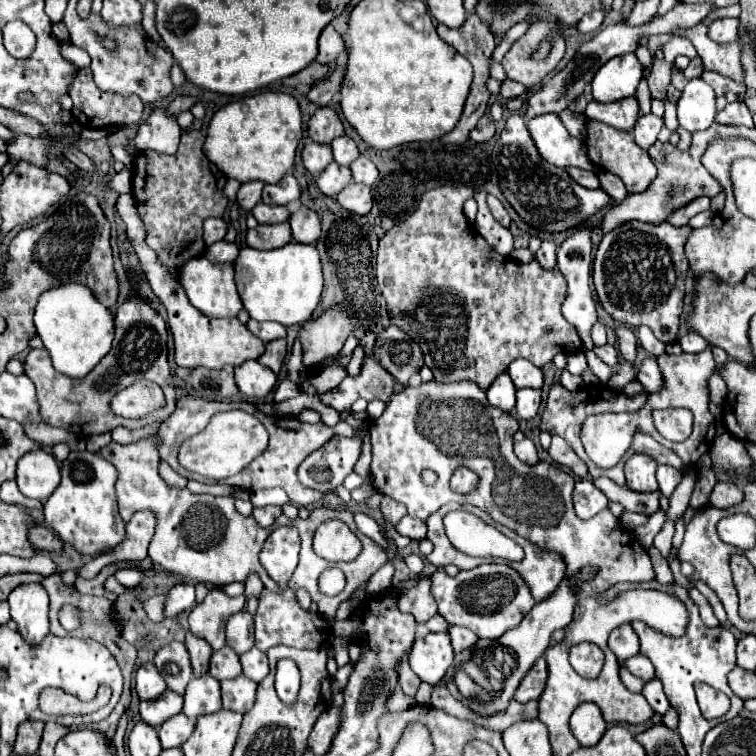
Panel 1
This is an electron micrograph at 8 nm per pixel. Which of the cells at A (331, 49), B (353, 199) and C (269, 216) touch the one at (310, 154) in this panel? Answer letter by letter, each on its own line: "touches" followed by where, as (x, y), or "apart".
A: apart
B: apart
C: apart

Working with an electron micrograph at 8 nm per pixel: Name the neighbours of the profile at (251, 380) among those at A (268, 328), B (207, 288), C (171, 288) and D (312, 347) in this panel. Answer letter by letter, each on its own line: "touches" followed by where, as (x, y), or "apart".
A: apart
B: apart
C: touches (246, 361)
D: apart

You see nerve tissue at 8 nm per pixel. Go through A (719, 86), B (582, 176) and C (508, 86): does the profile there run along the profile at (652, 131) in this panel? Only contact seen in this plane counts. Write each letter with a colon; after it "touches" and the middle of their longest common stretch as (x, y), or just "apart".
A: apart
B: apart
C: apart

